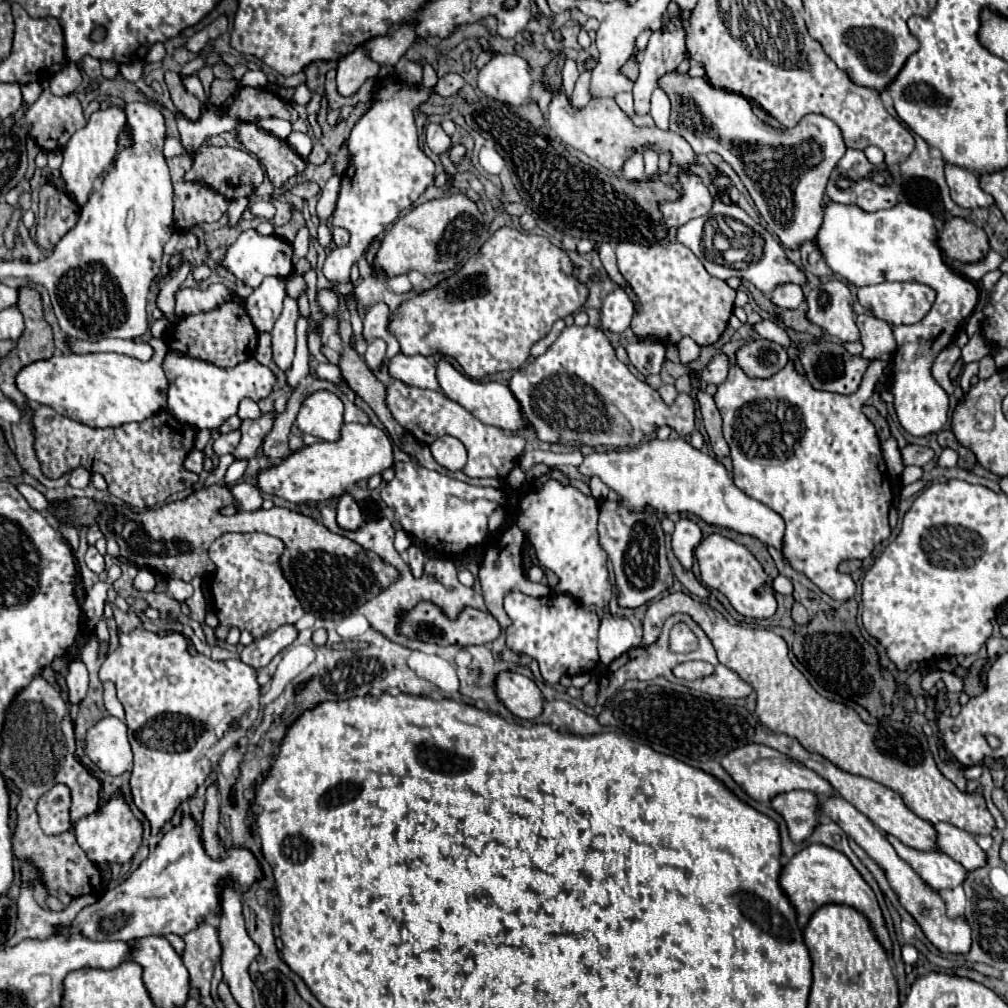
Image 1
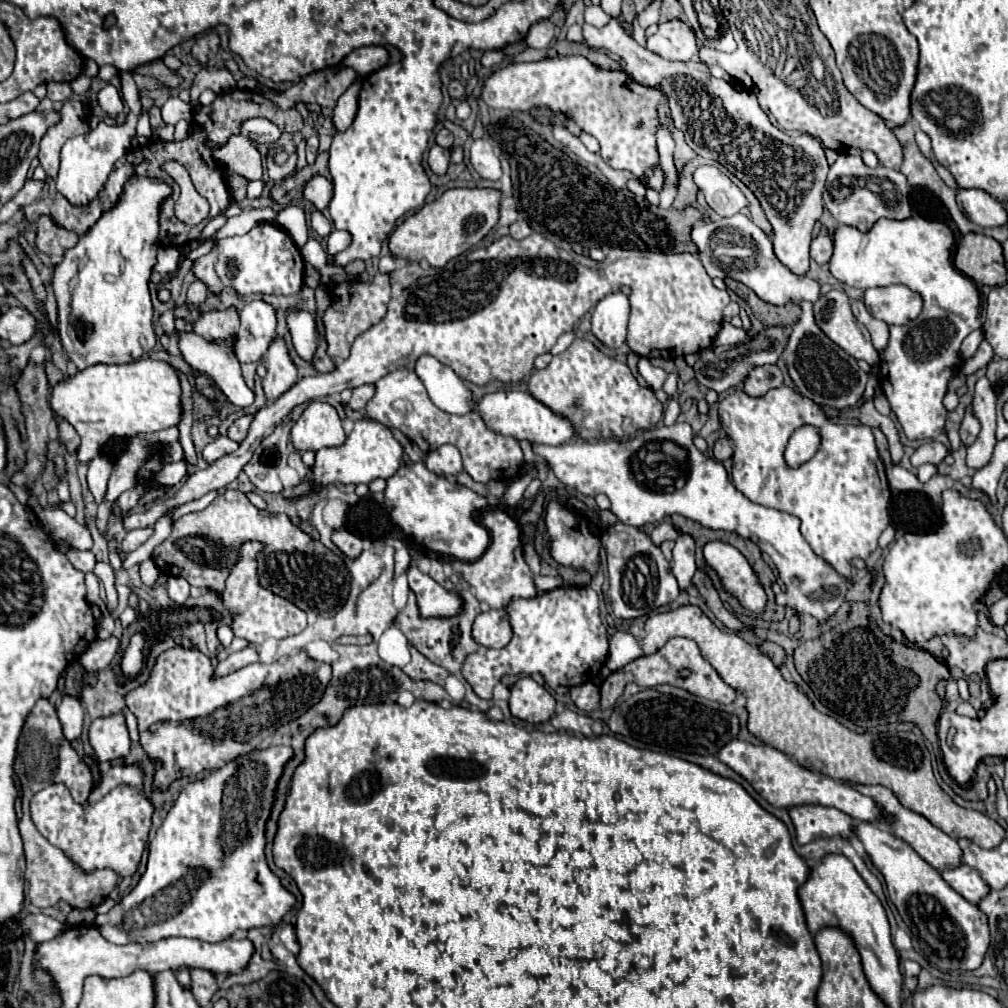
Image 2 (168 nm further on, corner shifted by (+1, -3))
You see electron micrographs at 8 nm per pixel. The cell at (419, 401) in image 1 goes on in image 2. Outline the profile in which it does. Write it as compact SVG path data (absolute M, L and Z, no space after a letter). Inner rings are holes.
M406 368L394 370L386 374L380 382L376 382L376 394L366 404L366 416L380 424L398 428L424 454L436 450L442 444L454 444L462 454L464 472L468 472L476 482L510 480L520 472L524 464L520 444L514 438L504 438L488 430L476 412L468 412L464 416L452 416L442 412L432 404L432 400L428 400L426 388L418 380L418 376Z

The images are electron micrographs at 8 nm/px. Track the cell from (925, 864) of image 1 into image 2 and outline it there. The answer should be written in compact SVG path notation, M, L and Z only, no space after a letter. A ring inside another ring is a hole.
M966 864L950 870L942 870L940 876L950 888L954 888L962 898L966 898L972 904L978 904L990 890L986 882L980 878L980 874Z

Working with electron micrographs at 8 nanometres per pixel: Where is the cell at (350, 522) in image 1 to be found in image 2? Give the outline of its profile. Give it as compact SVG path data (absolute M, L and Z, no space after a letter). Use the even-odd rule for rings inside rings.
M338 528L332 534L332 542L350 558L356 558L362 552L362 540L346 528Z

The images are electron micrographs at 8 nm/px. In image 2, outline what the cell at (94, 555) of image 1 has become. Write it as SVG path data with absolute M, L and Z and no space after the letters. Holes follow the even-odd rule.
M70 550L66 556L68 556L68 560L72 562L74 568L78 568L78 570L82 570L82 572L94 572L96 556L94 556L92 550L84 550L84 552L80 552L80 550Z

